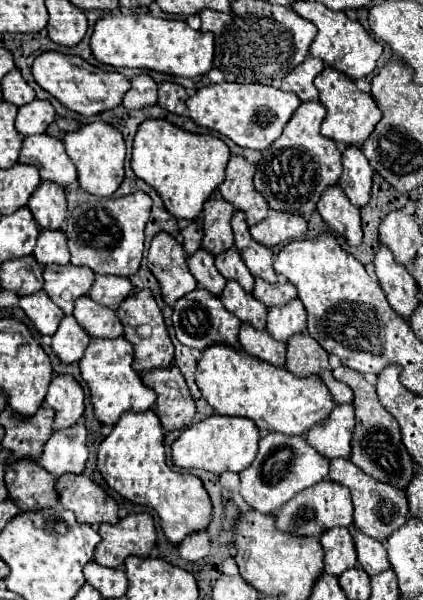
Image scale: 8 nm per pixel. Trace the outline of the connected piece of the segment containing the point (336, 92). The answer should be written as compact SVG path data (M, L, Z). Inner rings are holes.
M324 67L324 71L314 79L314 87L320 93L320 103L326 107L326 117L320 133L348 147L362 145L372 135L372 129L380 121L380 109L376 107L376 101L372 101L372 95L358 91L356 85L346 75L340 75L340 71L332 71L330 67Z

